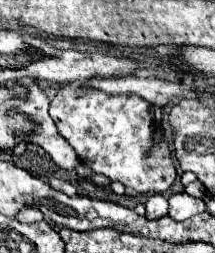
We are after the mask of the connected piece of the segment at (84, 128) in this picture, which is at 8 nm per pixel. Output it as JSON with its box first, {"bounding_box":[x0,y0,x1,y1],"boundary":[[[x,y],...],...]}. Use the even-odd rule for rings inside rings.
{"bounding_box":[51,85,177,195],"boundary":[[[63,85],[59,93],[51,101],[51,119],[55,121],[59,133],[69,141],[69,145],[79,155],[81,163],[89,165],[93,173],[109,175],[111,181],[121,181],[127,187],[127,195],[141,195],[141,193],[163,193],[167,191],[175,177],[177,177],[177,165],[169,151],[169,145],[165,139],[157,141],[157,155],[153,151],[153,113],[151,105],[139,97],[139,95],[109,95],[105,91],[97,91],[93,87],[81,85]]]}

